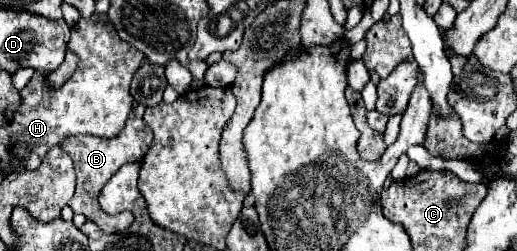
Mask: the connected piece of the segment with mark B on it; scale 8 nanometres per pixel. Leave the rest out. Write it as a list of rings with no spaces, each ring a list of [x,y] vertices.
[[[131,115],[125,123],[125,127],[121,129],[119,135],[111,137],[111,139],[99,139],[93,135],[75,135],[75,137],[67,137],[61,147],[71,155],[71,159],[75,161],[75,173],[77,173],[77,185],[75,185],[75,195],[69,201],[69,207],[73,209],[73,213],[81,213],[87,219],[93,219],[101,231],[105,233],[119,233],[125,231],[131,223],[133,223],[133,215],[131,213],[123,213],[117,217],[111,217],[107,213],[101,211],[99,203],[97,203],[97,195],[99,189],[103,189],[103,185],[115,175],[115,171],[119,167],[123,167],[125,163],[137,163],[139,159],[143,159],[143,155],[147,153],[149,145],[151,145],[151,129],[145,125],[145,121],[141,117]]]

